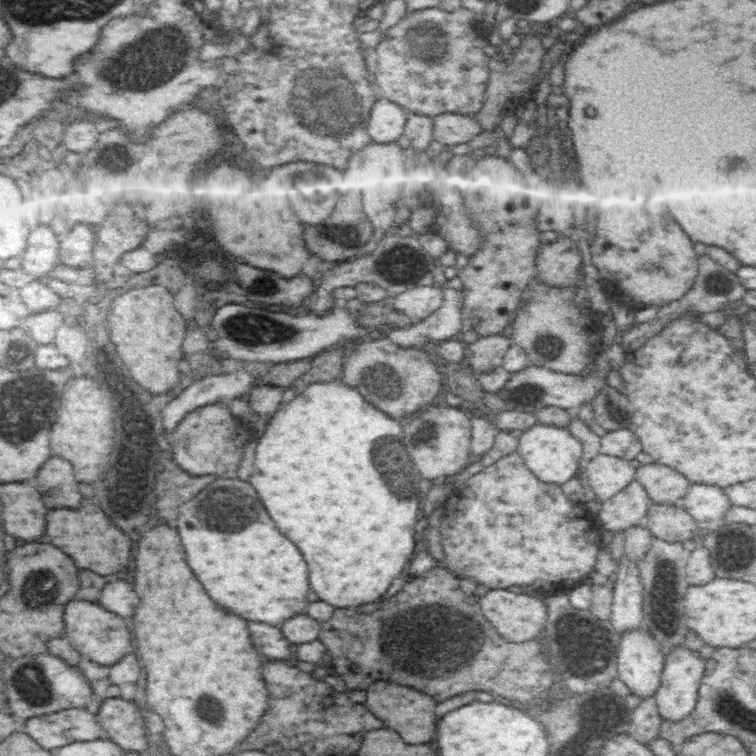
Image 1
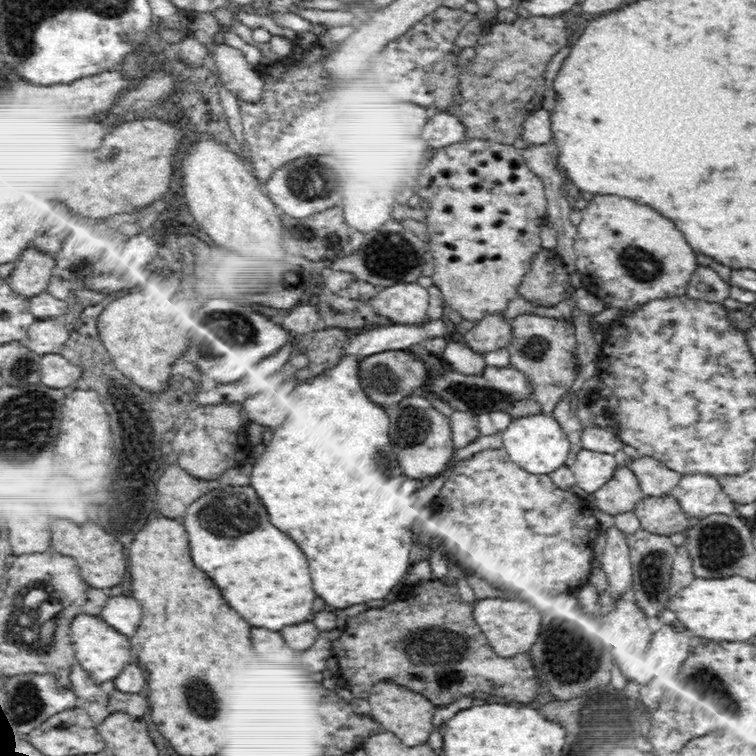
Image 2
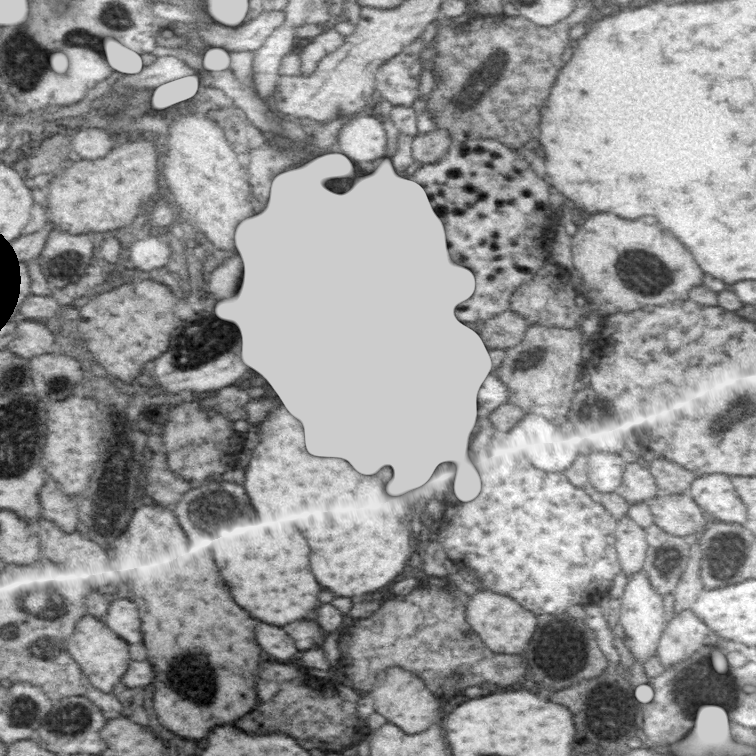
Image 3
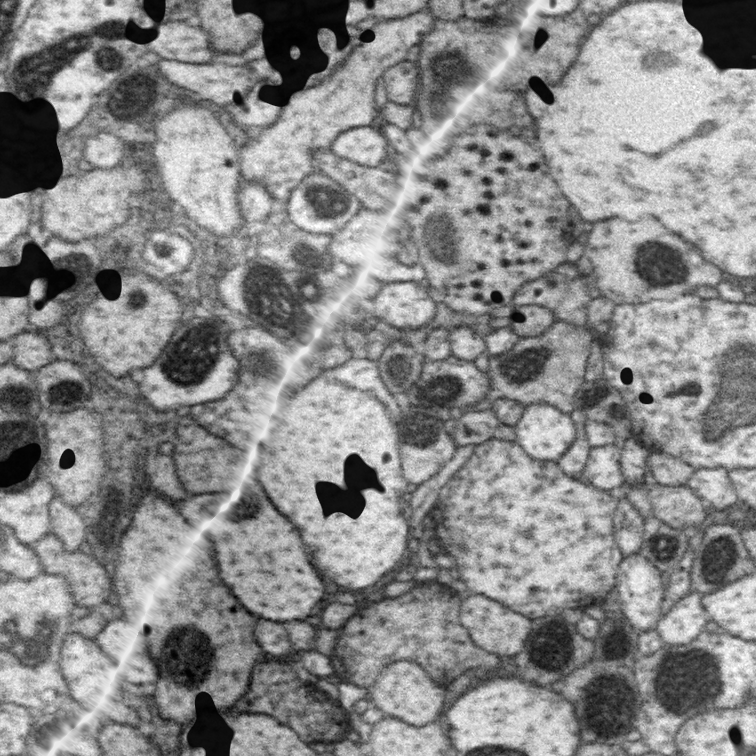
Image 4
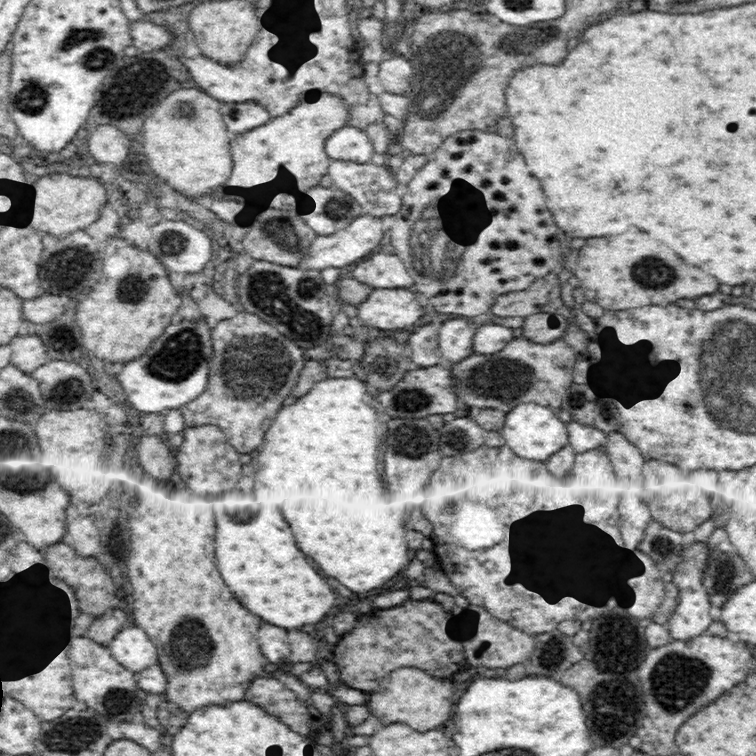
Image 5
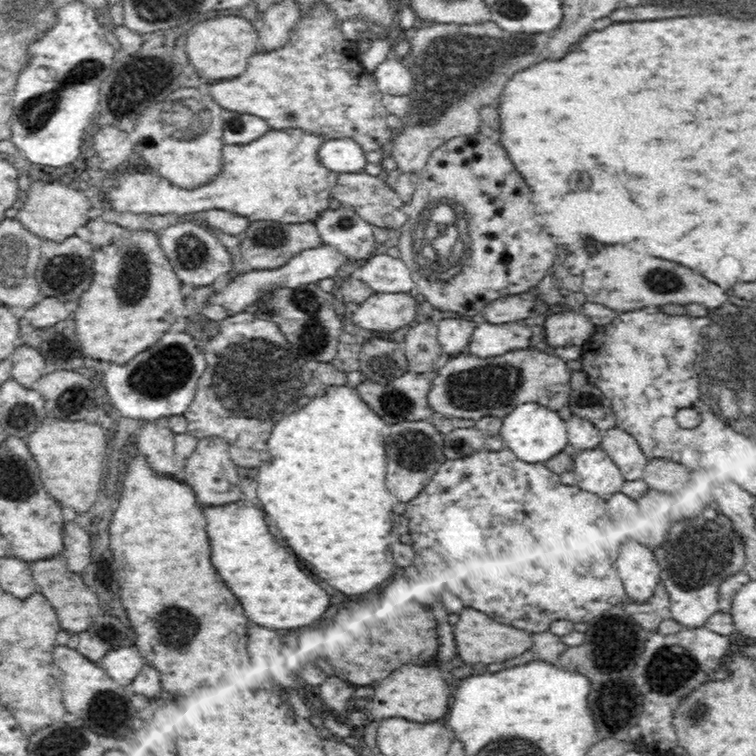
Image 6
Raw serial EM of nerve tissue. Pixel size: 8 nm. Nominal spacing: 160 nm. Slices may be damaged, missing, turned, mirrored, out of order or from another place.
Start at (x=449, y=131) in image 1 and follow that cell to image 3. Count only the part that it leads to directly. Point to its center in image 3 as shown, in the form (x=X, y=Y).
(x=428, y=149)

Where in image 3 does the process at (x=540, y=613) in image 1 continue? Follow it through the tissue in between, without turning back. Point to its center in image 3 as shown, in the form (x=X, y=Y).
(x=506, y=629)

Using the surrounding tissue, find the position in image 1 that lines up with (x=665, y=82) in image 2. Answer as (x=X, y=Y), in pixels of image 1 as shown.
(x=665, y=87)

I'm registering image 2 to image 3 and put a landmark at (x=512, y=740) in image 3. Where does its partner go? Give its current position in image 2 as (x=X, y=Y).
(x=511, y=747)

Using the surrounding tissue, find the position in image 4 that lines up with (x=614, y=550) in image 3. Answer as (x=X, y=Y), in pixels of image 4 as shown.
(x=611, y=546)

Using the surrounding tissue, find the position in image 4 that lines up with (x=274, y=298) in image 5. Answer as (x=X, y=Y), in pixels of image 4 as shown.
(x=277, y=304)

